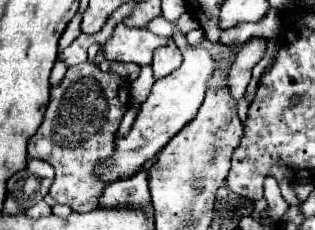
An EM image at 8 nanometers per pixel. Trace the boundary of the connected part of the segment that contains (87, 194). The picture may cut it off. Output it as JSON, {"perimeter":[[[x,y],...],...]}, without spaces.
{"perimeter":[[[81,63],[81,65],[69,67],[65,79],[59,85],[51,87],[51,99],[49,99],[49,105],[45,111],[45,119],[43,119],[39,131],[31,137],[31,141],[27,145],[27,153],[29,153],[29,157],[43,159],[49,165],[53,165],[55,183],[51,187],[49,195],[57,203],[69,205],[75,213],[87,213],[97,207],[99,195],[103,193],[107,183],[101,181],[101,177],[95,173],[95,167],[105,163],[107,159],[111,159],[111,155],[115,151],[115,133],[121,123],[123,111],[127,107],[129,107],[129,83],[123,77],[119,77],[117,73],[99,71],[99,67],[93,63]]]}

